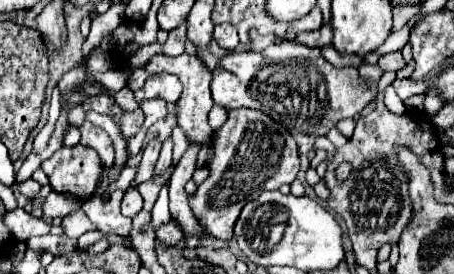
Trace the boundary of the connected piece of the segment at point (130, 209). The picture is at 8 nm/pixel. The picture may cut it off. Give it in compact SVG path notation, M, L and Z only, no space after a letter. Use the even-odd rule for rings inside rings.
M130 187L122 199L122 215L134 217L140 209L142 209L142 195L140 195L138 187Z

